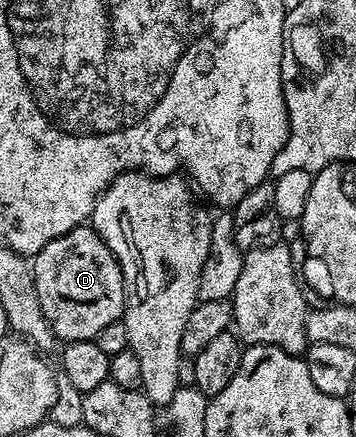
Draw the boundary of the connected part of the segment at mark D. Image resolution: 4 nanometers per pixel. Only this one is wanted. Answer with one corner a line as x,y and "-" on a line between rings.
83,226
48,242
33,257
34,281
44,318
59,341
93,340
104,326
126,315
126,279
117,258
95,232

